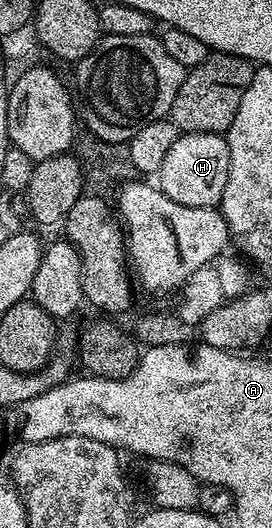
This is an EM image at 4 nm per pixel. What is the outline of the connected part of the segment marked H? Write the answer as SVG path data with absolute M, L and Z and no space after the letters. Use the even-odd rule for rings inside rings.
M181 134L170 147L162 161L162 169L156 174L161 191L172 201L190 208L206 208L219 204L229 176L229 145L225 136L210 134Z

